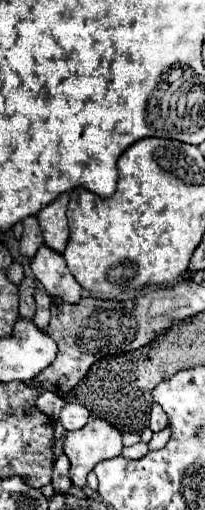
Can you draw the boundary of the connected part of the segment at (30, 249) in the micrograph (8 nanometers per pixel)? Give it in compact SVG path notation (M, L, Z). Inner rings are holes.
M28 216L24 218L24 232L20 238L20 250L24 256L34 256L36 250L42 246L42 232L40 232L40 224L36 216Z

